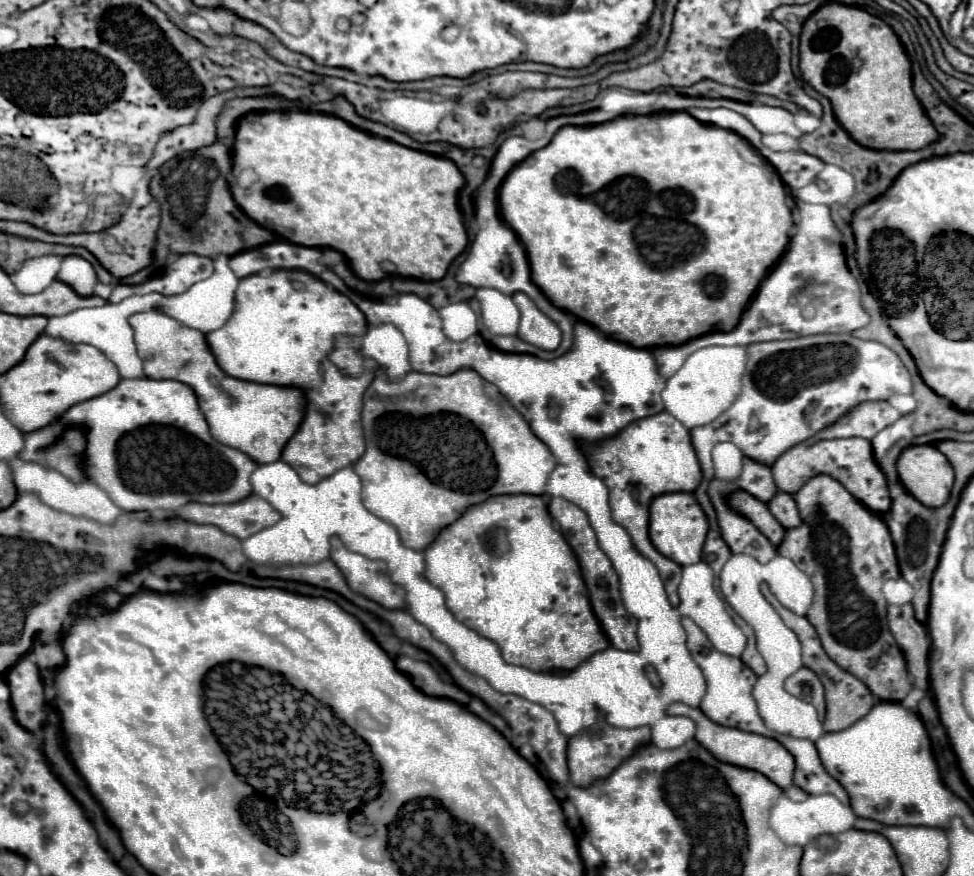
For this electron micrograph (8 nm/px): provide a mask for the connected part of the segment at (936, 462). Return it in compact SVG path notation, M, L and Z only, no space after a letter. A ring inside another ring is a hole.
M935 445L905 447L897 459L897 473L907 491L911 491L911 495L915 495L915 499L919 499L921 503L927 503L927 507L943 505L953 487L953 467Z

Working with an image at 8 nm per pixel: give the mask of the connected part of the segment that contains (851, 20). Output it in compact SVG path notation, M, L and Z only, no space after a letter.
M829 1L803 23L799 53L801 77L831 101L839 125L855 143L867 149L915 151L935 141L935 127L913 93L911 63L883 19Z

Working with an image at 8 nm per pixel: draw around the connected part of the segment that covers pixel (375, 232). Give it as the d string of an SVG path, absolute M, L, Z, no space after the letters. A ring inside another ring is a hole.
M251 111L251 113L243 115L235 125L231 163L233 163L233 169L231 169L233 199L255 223L279 233L283 239L287 239L291 243L305 245L305 247L331 247L331 249L345 253L353 265L353 271L365 281L383 279L383 261L395 263L395 267L399 267L399 271L403 271L403 277L405 275L409 275L409 277L423 275L423 281L439 281L447 273L451 261L467 247L467 231L463 227L463 221L461 221L461 215L457 209L457 193L463 187L463 175L455 167L455 163L451 163L451 159L415 151L415 149L403 147L395 141L369 135L365 131L355 129L353 125L349 125L347 121L343 121L335 115L309 113L309 111L267 111L267 113Z

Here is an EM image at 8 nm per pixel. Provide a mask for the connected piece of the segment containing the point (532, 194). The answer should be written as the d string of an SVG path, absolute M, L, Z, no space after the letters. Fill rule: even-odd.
M661 111L651 115L627 115L599 125L567 125L561 127L551 143L539 151L533 151L527 159L517 163L501 183L499 189L499 211L507 225L517 233L527 249L531 263L531 277L551 303L567 313L577 315L581 321L595 325L605 335L629 343L633 347L659 347L659 345L681 345L693 337L709 331L731 331L757 285L765 273L783 255L789 243L789 229L793 227L791 209L785 203L785 187L775 167L765 161L747 139L735 131L705 125L691 117L687 111Z

